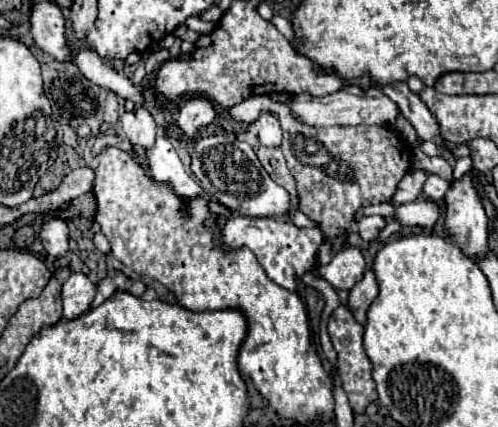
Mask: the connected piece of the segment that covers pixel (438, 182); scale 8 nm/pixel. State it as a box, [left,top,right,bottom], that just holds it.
[423,175,449,201]

